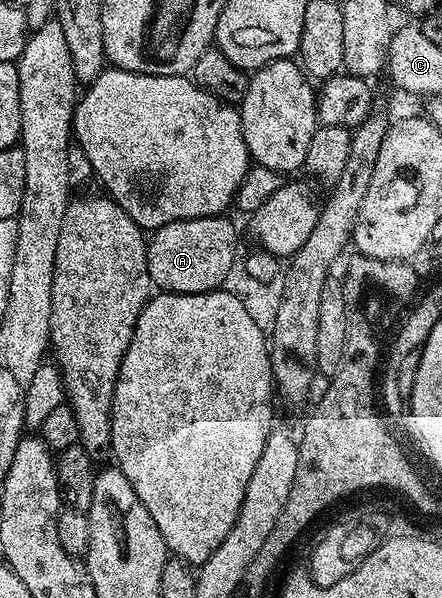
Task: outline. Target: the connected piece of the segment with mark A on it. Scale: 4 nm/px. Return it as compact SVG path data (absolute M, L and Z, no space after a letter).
M220 214L192 220L178 220L154 229L147 240L147 269L151 275L152 285L163 292L177 294L201 294L222 289L225 274L237 259L235 251L239 248L235 228L226 220L227 218L226 215Z

